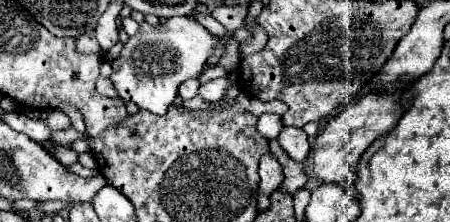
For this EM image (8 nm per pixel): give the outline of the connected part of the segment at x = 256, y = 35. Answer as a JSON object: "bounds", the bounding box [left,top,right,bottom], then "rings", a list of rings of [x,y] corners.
{"bounds":[239,25,267,55],"rings":[[[255,25],[253,27],[253,41],[247,45],[241,45],[239,51],[241,51],[241,55],[249,55],[253,51],[261,51],[265,47],[265,43],[267,43],[267,35],[261,31],[259,25]]]}

